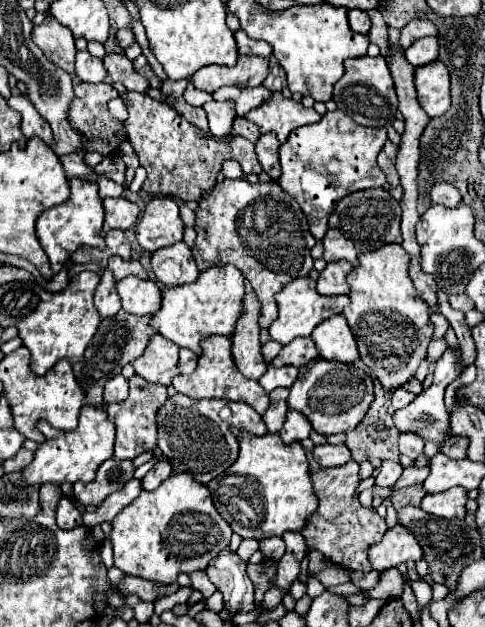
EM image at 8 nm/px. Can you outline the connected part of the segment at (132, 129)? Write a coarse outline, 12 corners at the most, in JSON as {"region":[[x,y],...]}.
{"region":[[128,92],[126,136],[150,196],[202,200],[226,158],[254,144],[222,146],[166,102]]}

